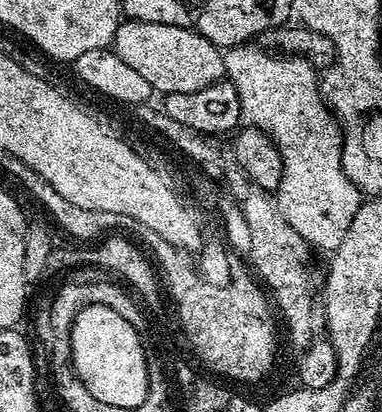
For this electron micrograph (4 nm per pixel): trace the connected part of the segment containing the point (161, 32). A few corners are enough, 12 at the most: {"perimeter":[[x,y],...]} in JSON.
{"perimeter":[[123,19],[114,53],[155,93],[188,94],[226,76],[193,27]]}

